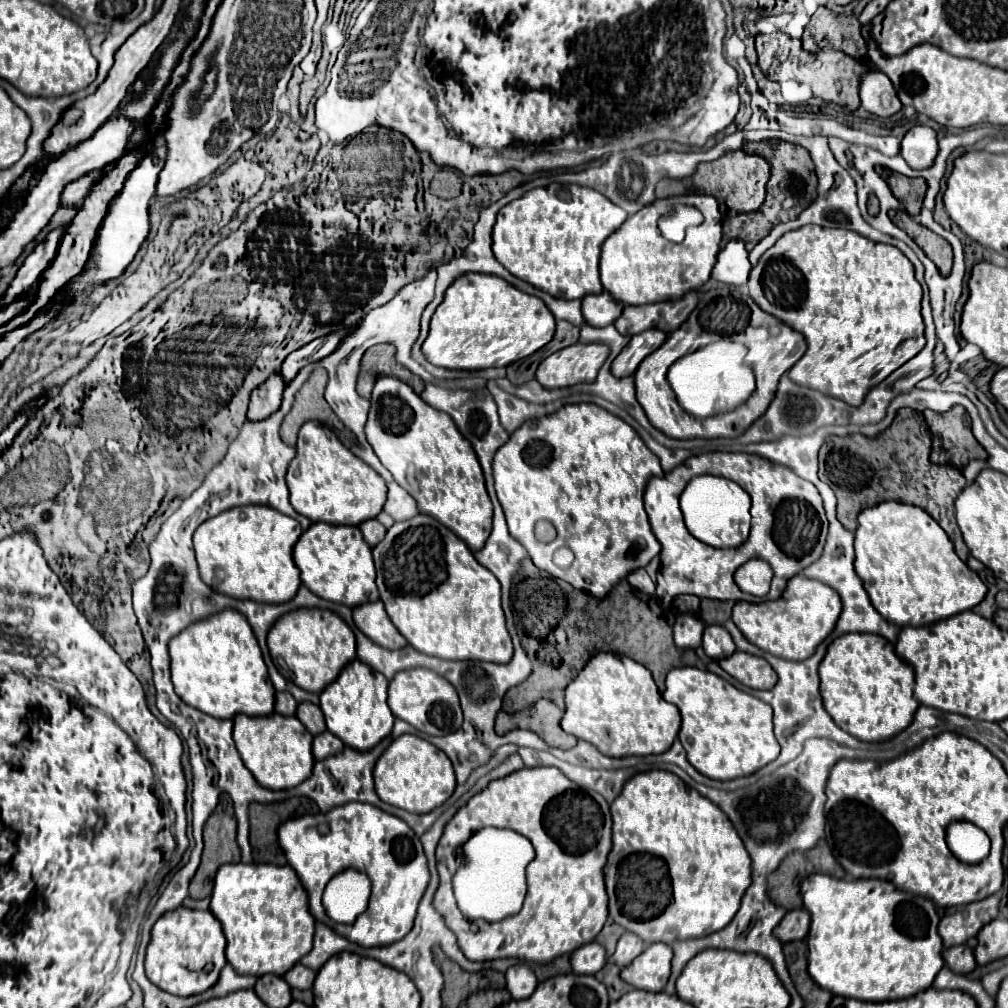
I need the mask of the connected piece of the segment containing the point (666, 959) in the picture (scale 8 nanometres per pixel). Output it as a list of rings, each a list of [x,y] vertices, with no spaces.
[[[651,944],[637,960],[621,968],[621,980],[639,988],[659,992],[667,984],[673,950],[669,944]]]

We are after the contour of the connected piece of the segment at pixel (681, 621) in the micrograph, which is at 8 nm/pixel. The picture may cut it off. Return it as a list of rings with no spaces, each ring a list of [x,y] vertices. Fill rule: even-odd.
[[[677,614],[673,624],[673,640],[679,648],[699,648],[703,636],[703,624],[691,614]]]

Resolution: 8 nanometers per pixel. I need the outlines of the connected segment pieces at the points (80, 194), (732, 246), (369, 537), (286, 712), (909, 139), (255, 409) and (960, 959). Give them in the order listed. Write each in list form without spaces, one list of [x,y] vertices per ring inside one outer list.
[[[89,172],[89,174],[83,176],[81,180],[67,184],[67,186],[63,188],[63,192],[61,192],[61,204],[67,206],[67,208],[75,208],[77,202],[81,202],[81,200],[87,196],[91,184],[95,184],[95,180],[97,180],[99,176],[101,176],[101,172]]]
[[[731,240],[717,256],[717,264],[713,268],[713,278],[725,284],[747,284],[751,272],[749,252],[741,240]]]
[[[371,518],[371,520],[365,520],[361,526],[359,526],[359,530],[363,532],[363,538],[365,538],[365,542],[373,548],[373,544],[379,544],[381,542],[381,536],[385,536],[385,526],[379,522],[379,520],[375,520],[375,518]]]
[[[277,692],[275,694],[275,710],[283,716],[291,716],[297,710],[297,700],[289,692]]]
[[[913,126],[901,140],[901,156],[911,168],[929,168],[939,154],[937,132],[929,126]]]
[[[281,372],[271,374],[263,384],[259,384],[251,392],[251,406],[249,406],[247,418],[261,420],[261,416],[269,416],[269,412],[275,412],[281,406],[283,388],[285,388],[285,382]]]
[[[959,944],[955,948],[945,948],[943,950],[943,960],[957,974],[967,974],[977,966],[973,950],[967,944]]]

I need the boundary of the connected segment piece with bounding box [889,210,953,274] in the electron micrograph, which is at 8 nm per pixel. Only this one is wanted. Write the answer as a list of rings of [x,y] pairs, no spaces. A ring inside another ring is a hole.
[[[889,210],[889,218],[901,228],[905,230],[917,246],[923,248],[923,252],[937,264],[941,274],[949,274],[951,272],[951,264],[953,264],[953,252],[951,246],[945,238],[937,236],[935,232],[931,232],[929,228],[917,224],[905,210]]]

